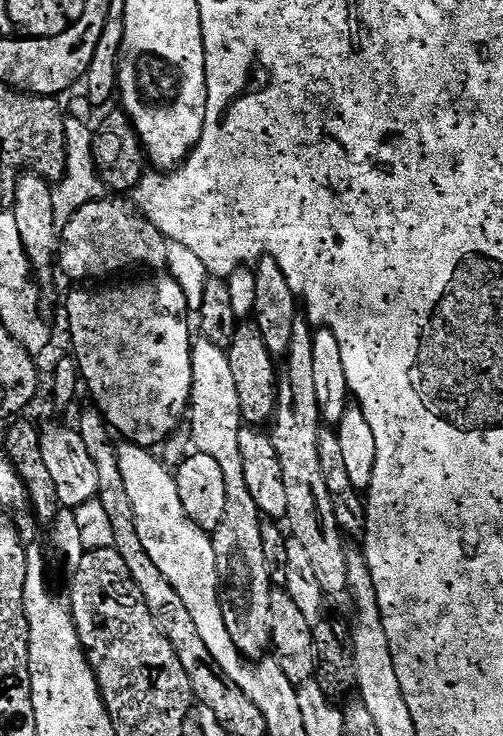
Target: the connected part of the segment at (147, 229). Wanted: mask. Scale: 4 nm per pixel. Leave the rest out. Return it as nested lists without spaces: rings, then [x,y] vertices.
[[[108,199],[92,200],[69,220],[63,221],[58,236],[58,268],[60,264],[61,270],[72,280],[84,280],[87,276],[112,276],[119,268],[128,268],[131,264],[160,268],[168,260],[169,241],[152,221],[141,216],[127,199]]]

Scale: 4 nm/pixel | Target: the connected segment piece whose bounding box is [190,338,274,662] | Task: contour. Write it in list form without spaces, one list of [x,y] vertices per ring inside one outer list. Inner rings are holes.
[[[196,338],[192,341],[192,395],[190,403],[190,418],[192,416],[192,440],[196,443],[194,446],[196,452],[206,454],[210,458],[214,458],[214,462],[218,462],[218,466],[222,466],[222,476],[226,478],[226,514],[222,516],[222,522],[216,528],[216,531],[211,533],[212,545],[214,546],[214,558],[218,562],[218,574],[220,575],[220,605],[222,606],[222,614],[226,618],[226,630],[230,630],[230,638],[234,638],[234,646],[238,646],[238,650],[249,661],[256,662],[265,655],[264,652],[273,647],[272,632],[271,632],[271,600],[274,593],[274,586],[272,586],[272,568],[268,565],[268,548],[264,545],[264,528],[260,525],[262,521],[262,513],[260,508],[254,502],[253,495],[250,494],[250,486],[246,486],[246,473],[242,466],[242,446],[238,446],[238,438],[240,437],[240,429],[244,424],[244,416],[240,412],[238,404],[238,389],[234,382],[234,373],[230,370],[230,358],[225,349],[214,346],[214,342],[205,340],[203,338]]]

